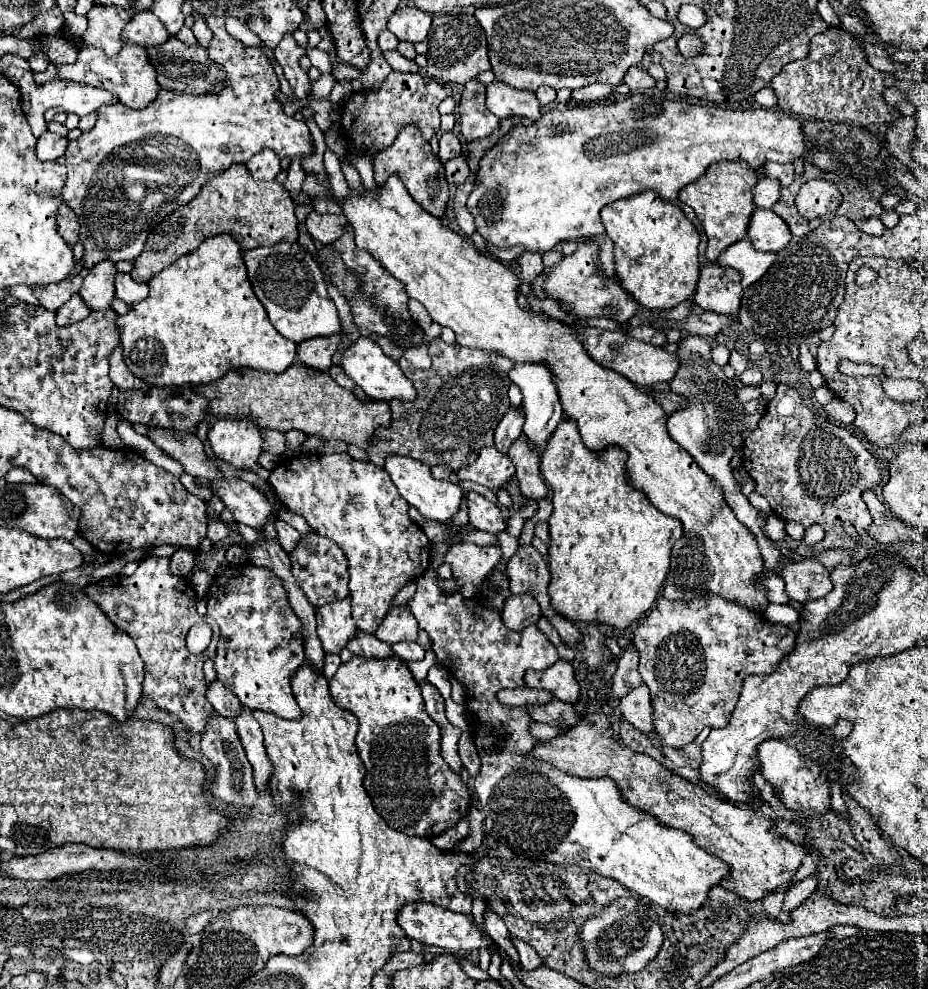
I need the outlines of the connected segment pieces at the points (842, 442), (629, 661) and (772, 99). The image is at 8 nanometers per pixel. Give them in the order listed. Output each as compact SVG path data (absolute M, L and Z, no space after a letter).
M780 383L776 389L774 399L768 401L766 413L760 419L756 431L746 439L742 447L742 465L750 473L750 477L756 483L756 491L768 499L774 515L778 515L784 521L796 521L802 523L806 529L814 523L820 523L826 531L824 543L816 545L814 553L820 553L824 549L844 547L854 549L852 539L842 529L844 521L852 521L862 535L862 541L872 547L874 539L866 535L868 523L872 523L872 517L868 513L866 503L862 501L862 491L868 487L876 487L880 483L880 467L876 465L876 459L870 451L866 451L864 443L854 435L854 427L840 427L834 419L830 421L828 415L818 415L810 411L802 397L788 385Z
M628 645L622 649L618 659L618 669L612 677L612 695L624 697L630 689L642 685L640 673L638 673L638 651Z
M770 87L758 91L758 93L754 95L754 101L756 101L762 109L774 109L774 107L776 107L776 95L774 95L774 91L772 91Z

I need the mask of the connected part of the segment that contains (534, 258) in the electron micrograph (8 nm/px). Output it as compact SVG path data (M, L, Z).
M522 253L520 259L518 259L518 265L520 265L520 279L524 283L532 283L544 269L544 263L542 263L542 255L540 253Z

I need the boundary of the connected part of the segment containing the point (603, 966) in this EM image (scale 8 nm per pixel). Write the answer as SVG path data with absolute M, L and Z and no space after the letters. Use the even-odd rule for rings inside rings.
M631 896L632 900L616 899L616 901L612 901L600 915L596 915L596 917L588 919L588 923L584 923L580 937L586 947L586 959L596 971L634 973L634 971L640 971L642 967L646 967L648 959L656 957L656 953L662 945L662 929L660 929L658 921L654 921L656 911L654 911L653 902L636 896ZM643 903L647 903L648 907ZM626 955L630 955L630 957L626 957Z

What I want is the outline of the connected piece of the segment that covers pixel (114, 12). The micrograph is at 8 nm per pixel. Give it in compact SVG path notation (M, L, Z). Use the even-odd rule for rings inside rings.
M94 5L88 11L88 29L84 31L78 47L92 45L102 49L106 55L116 55L120 47L124 47L120 33L128 21L130 15L122 7Z

